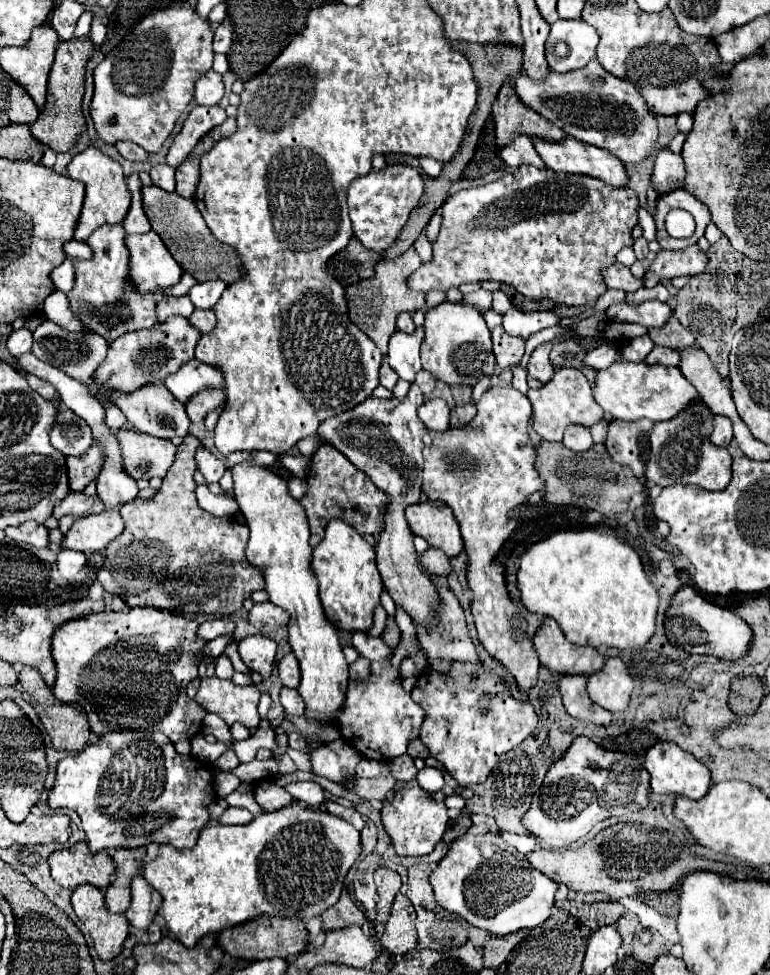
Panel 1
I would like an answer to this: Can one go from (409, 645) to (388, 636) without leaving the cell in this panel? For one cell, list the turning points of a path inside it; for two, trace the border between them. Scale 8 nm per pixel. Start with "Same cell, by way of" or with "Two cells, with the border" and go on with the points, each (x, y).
Two cells, with the border (392, 650), (395, 650), (395, 647), (397, 647), (399, 641), (401, 640), (401, 632), (399, 627), (397, 627), (397, 622), (394, 620), (394, 618)

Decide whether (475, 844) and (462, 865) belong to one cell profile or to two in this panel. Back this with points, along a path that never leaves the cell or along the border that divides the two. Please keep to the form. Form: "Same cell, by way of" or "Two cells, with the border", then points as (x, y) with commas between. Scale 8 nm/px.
Same cell, by way of (469, 853)

